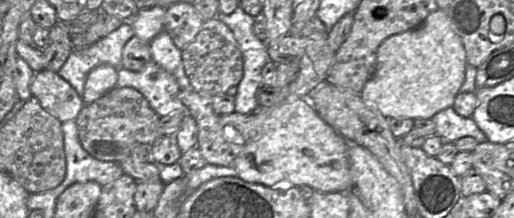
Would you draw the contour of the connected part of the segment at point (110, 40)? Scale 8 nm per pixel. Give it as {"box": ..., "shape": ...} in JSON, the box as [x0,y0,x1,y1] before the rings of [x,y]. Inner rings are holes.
{"box":[57,23,134,98],"shape":[[[123,23],[95,44],[82,50],[73,50],[57,74],[82,98],[86,78],[95,67],[108,64],[116,69],[122,68],[122,50],[134,35],[133,27]]]}

